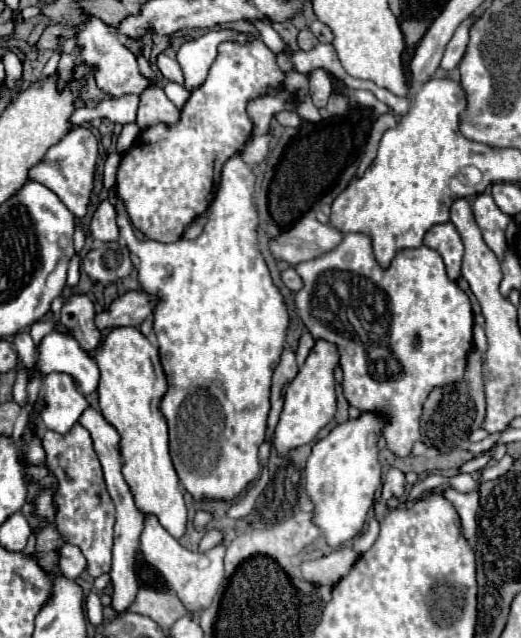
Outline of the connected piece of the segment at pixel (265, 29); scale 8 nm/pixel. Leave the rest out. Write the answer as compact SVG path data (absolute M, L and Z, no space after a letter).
M257 20L257 22L253 22L255 26L257 26L257 30L261 32L261 38L263 38L263 42L269 46L269 50L273 50L275 54L281 54L285 48L287 48L287 44L281 40L281 36L271 28L271 24L267 24L267 22L263 22L263 20Z

